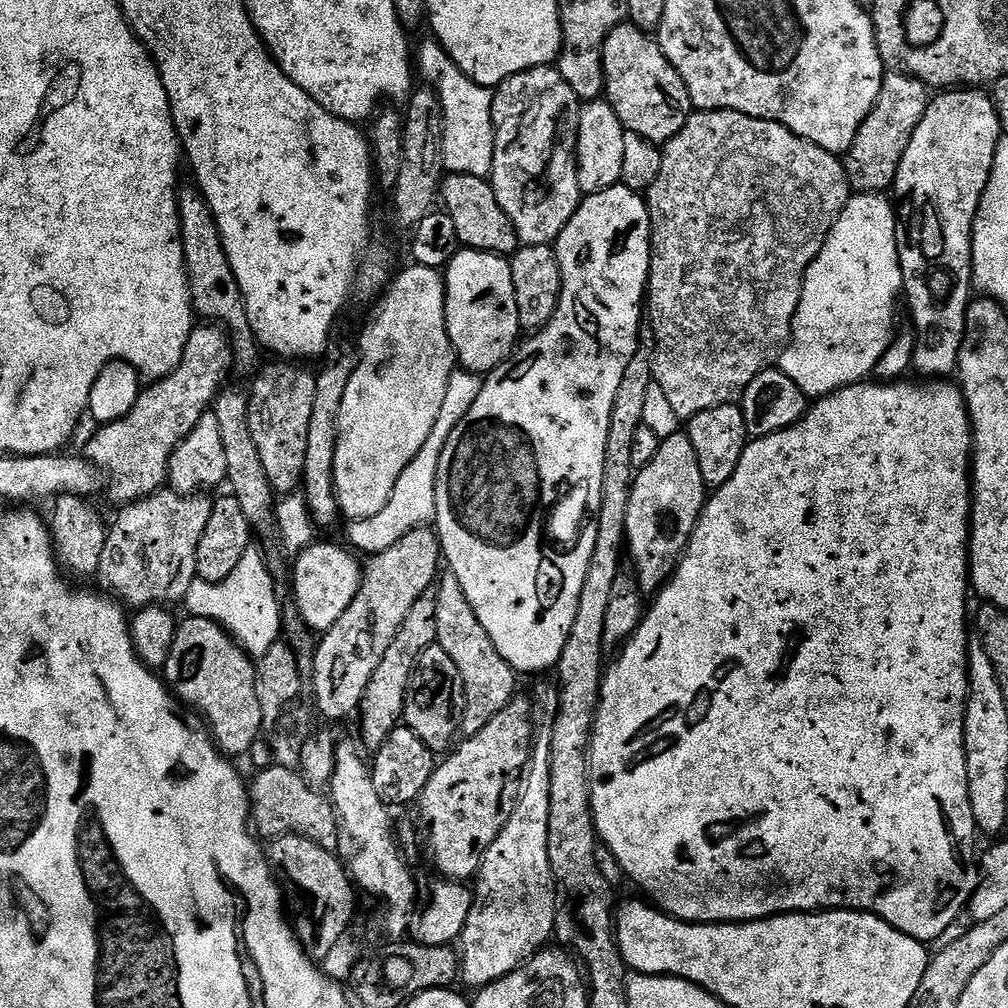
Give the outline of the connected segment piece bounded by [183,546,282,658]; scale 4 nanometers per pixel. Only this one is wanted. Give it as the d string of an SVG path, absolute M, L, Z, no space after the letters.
M250 546L242 554L242 562L226 578L217 584L197 582L184 595L183 603L193 616L210 618L218 622L236 639L245 652L253 658L264 656L270 646L278 643L282 636L282 599L276 593L273 569L269 568L263 551Z

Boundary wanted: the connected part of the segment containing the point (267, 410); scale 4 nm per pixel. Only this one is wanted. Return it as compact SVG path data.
M280 358L268 364L250 387L250 435L262 458L262 467L272 491L292 494L304 483L306 470L306 438L310 431L310 414L314 407L316 372L300 362Z

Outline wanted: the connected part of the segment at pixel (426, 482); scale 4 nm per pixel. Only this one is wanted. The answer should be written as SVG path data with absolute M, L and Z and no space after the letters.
M457 370L452 373L446 390L446 399L442 401L442 411L438 414L438 422L434 422L434 430L430 430L430 438L426 438L422 450L414 454L414 462L410 462L406 470L402 470L402 478L398 478L398 486L394 486L394 494L390 494L390 502L386 502L386 506L382 506L382 510L378 510L374 518L347 521L347 543L357 553L375 554L382 550L390 550L390 546L394 546L394 542L400 541L401 538L406 538L410 530L431 525L435 521L438 458L442 458L446 438L454 434L454 426L458 426L458 422L462 422L470 406L474 406L474 398L478 398L483 385L483 379L475 372Z

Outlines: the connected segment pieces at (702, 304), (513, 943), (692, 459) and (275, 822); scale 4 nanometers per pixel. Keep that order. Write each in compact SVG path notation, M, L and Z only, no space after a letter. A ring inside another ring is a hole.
M696 110L686 122L686 126L682 126L682 130L678 130L678 134L674 134L674 138L670 138L668 143L663 145L662 170L658 170L654 186L650 186L646 193L652 223L652 257L646 289L646 320L656 343L652 379L655 387L660 388L670 402L670 410L678 414L681 422L691 420L694 414L702 414L702 410L714 410L714 406L736 404L743 400L746 386L754 382L759 372L779 365L780 355L792 343L792 319L802 298L806 270L812 265L814 258L818 258L830 230L834 230L834 222L838 222L849 199L848 175L843 159L837 153L822 150L822 146L794 134L789 128L773 120L754 118L734 110Z
M555 683L540 684L533 692L530 692L530 699L532 701L532 710L534 713L534 720L539 727L535 729L534 739L532 742L532 750L528 757L528 766L522 781L520 790L520 798L517 800L514 810L510 814L510 818L506 822L506 826L502 826L502 830L498 834L498 838L494 838L494 842L490 846L490 850L486 850L484 861L480 864L480 871L474 877L474 899L472 901L472 909L466 918L466 926L461 932L458 941L458 951L460 954L460 980L463 983L468 983L472 990L479 990L485 988L488 984L498 982L506 974L510 974L514 969L523 964L525 960L529 960L531 956L536 955L545 947L544 944L549 939L553 939L556 931L556 913L558 911L558 889L556 880L552 876L550 870L550 854L548 853L548 831L550 830L550 754L552 753L552 724L556 720L558 714L558 702L560 701L560 689Z
M673 431L670 438L660 442L658 454L654 454L654 462L637 471L632 482L630 510L626 510L626 556L627 559L632 559L631 571L640 584L641 592L655 594L672 579L684 551L688 549L688 543L694 534L696 523L700 520L705 503L706 485L702 478L702 470L698 470L698 454L694 454L694 442L690 442L687 431Z
M276 762L270 768L259 769L256 777L250 780L250 820L255 831L267 838L289 834L305 836L310 842L322 846L322 850L336 852L340 846L340 825L336 822L331 799L309 784L295 767L292 768L283 768Z

